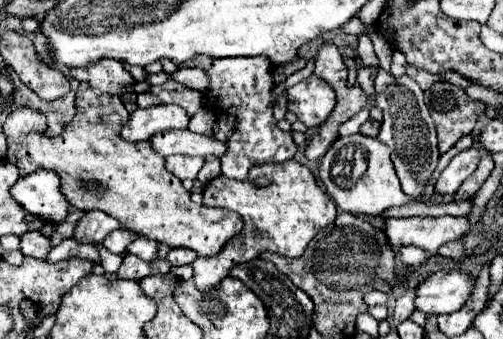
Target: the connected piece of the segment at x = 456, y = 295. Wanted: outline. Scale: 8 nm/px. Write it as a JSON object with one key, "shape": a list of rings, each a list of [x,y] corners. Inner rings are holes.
{"shape":[[[441,270],[419,284],[415,306],[425,314],[451,314],[465,306],[473,288],[473,274],[465,270]]]}

